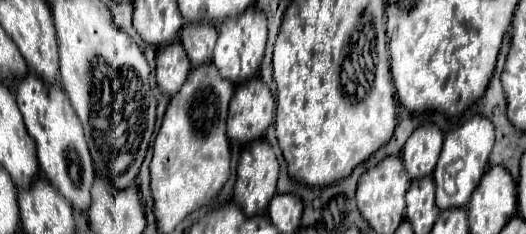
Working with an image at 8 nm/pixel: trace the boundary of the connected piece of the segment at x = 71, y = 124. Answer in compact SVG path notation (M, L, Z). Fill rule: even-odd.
M26 76L16 90L18 108L24 116L28 134L34 138L38 148L38 164L48 182L72 204L74 210L86 212L90 208L90 188L94 182L94 166L84 138L84 130L76 112L72 110L68 98L60 86L46 90L42 80Z

